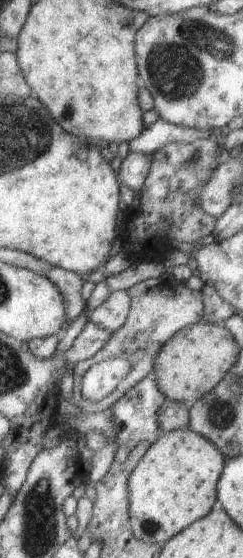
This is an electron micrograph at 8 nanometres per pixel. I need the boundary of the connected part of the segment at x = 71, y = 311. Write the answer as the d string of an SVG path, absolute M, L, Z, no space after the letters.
M55 266L44 274L51 282L57 285L61 291L66 308L66 319L63 329L68 329L71 323L84 312L84 298L82 297L82 284L84 276L79 273L65 270L63 267Z

